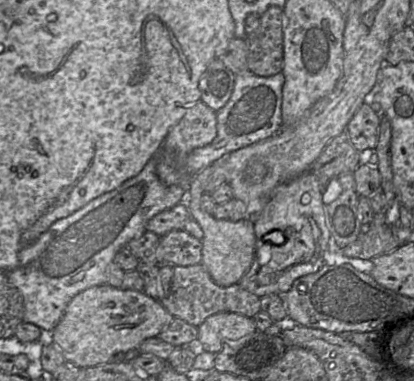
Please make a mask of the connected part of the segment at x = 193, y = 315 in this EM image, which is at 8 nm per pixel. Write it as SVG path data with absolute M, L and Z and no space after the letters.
M201 263L192 266L160 265L159 301L173 317L180 318L196 327L209 316L219 312L235 312L253 318L261 311L260 297L245 290L239 283L228 287L217 285Z

